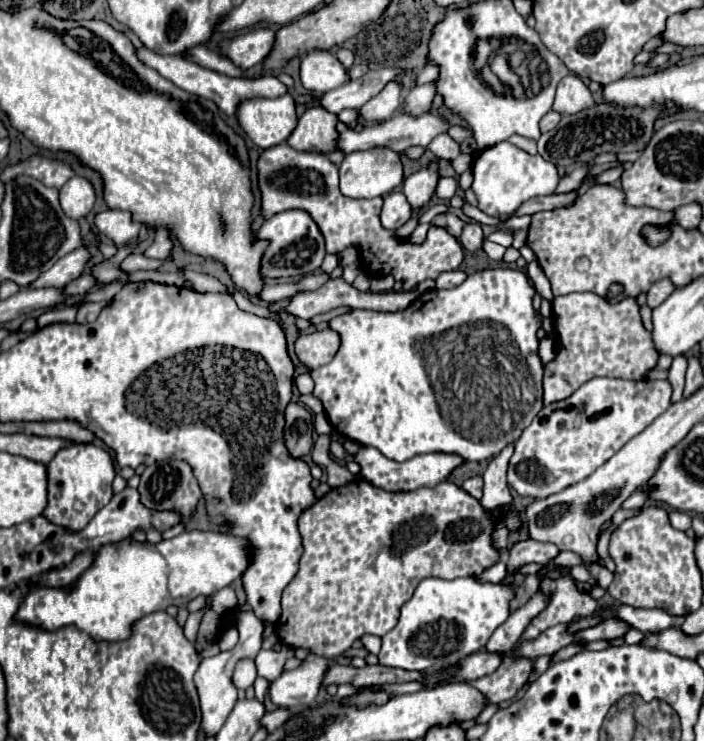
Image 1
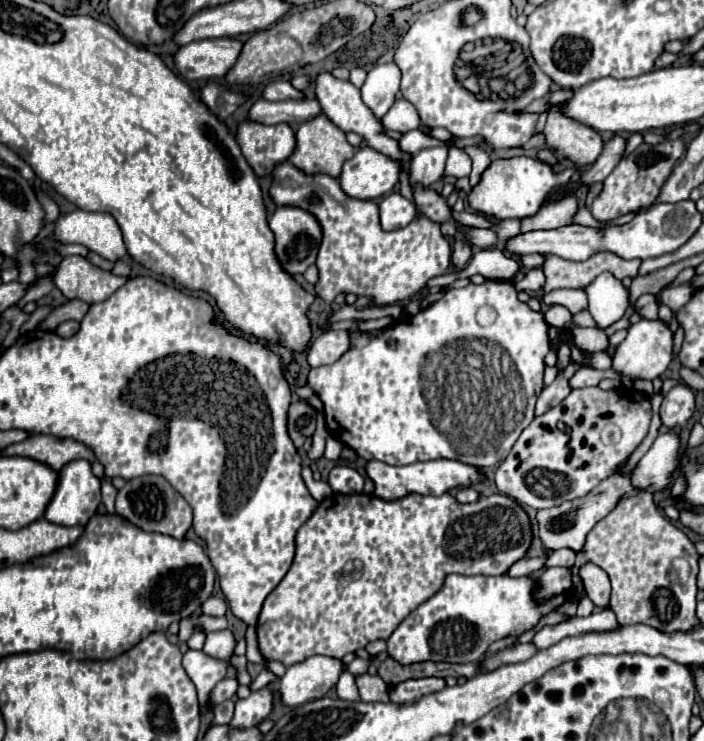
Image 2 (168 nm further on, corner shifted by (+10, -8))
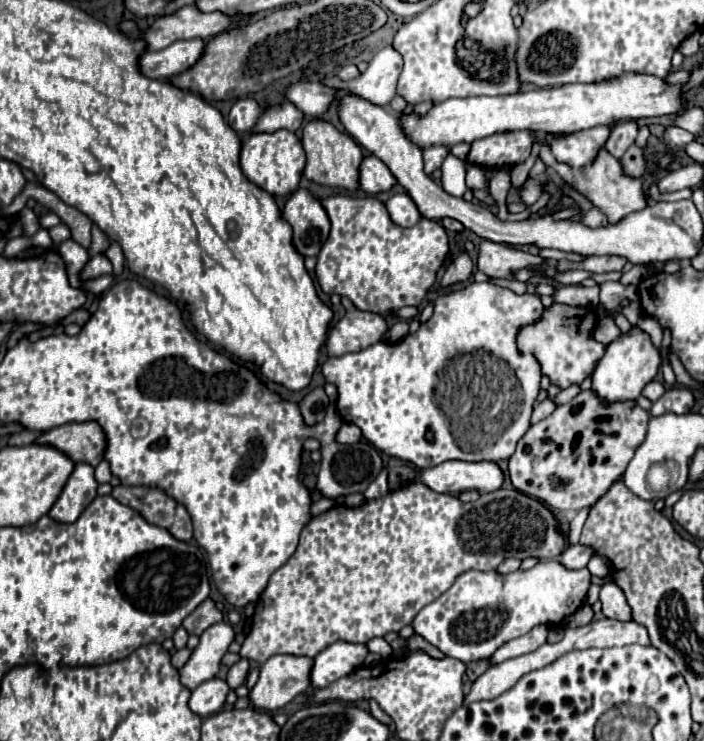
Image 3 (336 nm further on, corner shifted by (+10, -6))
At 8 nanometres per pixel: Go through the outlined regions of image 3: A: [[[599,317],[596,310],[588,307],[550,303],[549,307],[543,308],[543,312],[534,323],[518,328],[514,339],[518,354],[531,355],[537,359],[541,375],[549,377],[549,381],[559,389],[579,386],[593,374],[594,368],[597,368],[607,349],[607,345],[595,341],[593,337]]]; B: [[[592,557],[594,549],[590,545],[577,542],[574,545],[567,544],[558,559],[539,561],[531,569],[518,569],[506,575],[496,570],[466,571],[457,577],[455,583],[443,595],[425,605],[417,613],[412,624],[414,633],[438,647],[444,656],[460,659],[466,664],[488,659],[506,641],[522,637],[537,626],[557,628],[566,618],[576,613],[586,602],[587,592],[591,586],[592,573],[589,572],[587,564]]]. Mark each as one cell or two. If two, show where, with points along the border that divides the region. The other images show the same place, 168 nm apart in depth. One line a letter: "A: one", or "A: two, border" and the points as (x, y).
A: one
B: two, border (557, 559), (568, 568), (586, 567)

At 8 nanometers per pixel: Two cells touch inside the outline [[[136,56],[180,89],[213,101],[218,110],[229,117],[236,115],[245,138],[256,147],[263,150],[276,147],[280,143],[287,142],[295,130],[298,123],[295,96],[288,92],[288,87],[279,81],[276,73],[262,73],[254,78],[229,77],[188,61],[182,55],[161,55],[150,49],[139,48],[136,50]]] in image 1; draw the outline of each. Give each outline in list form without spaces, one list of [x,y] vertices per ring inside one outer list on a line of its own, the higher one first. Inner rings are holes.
[[[146,48],[136,50],[136,56],[148,67],[156,69],[161,76],[169,79],[174,85],[180,89],[187,91],[193,95],[197,95],[202,99],[213,101],[217,105],[218,110],[223,114],[231,117],[235,116],[237,108],[242,105],[243,101],[248,101],[257,97],[276,98],[287,94],[288,87],[284,85],[276,76],[276,73],[262,73],[254,78],[248,77],[229,77],[225,74],[218,73],[202,67],[197,63],[188,61],[182,55],[168,56],[155,53]]]
[[[295,96],[257,97],[243,101],[236,117],[249,143],[267,150],[287,142],[298,123]]]

